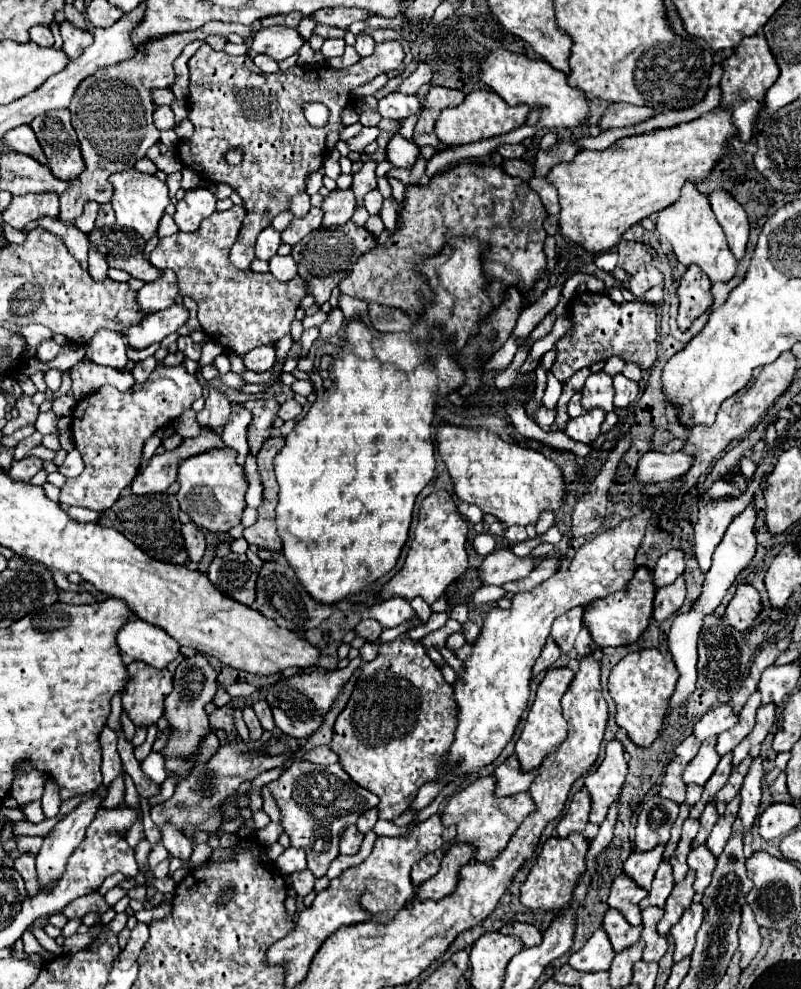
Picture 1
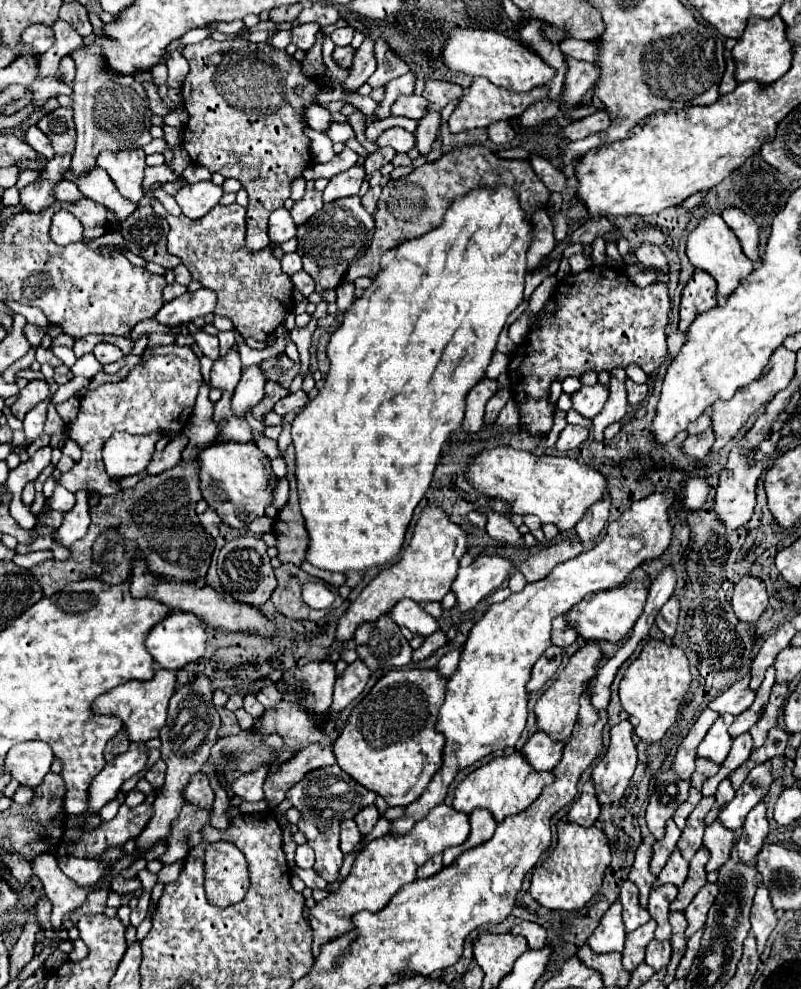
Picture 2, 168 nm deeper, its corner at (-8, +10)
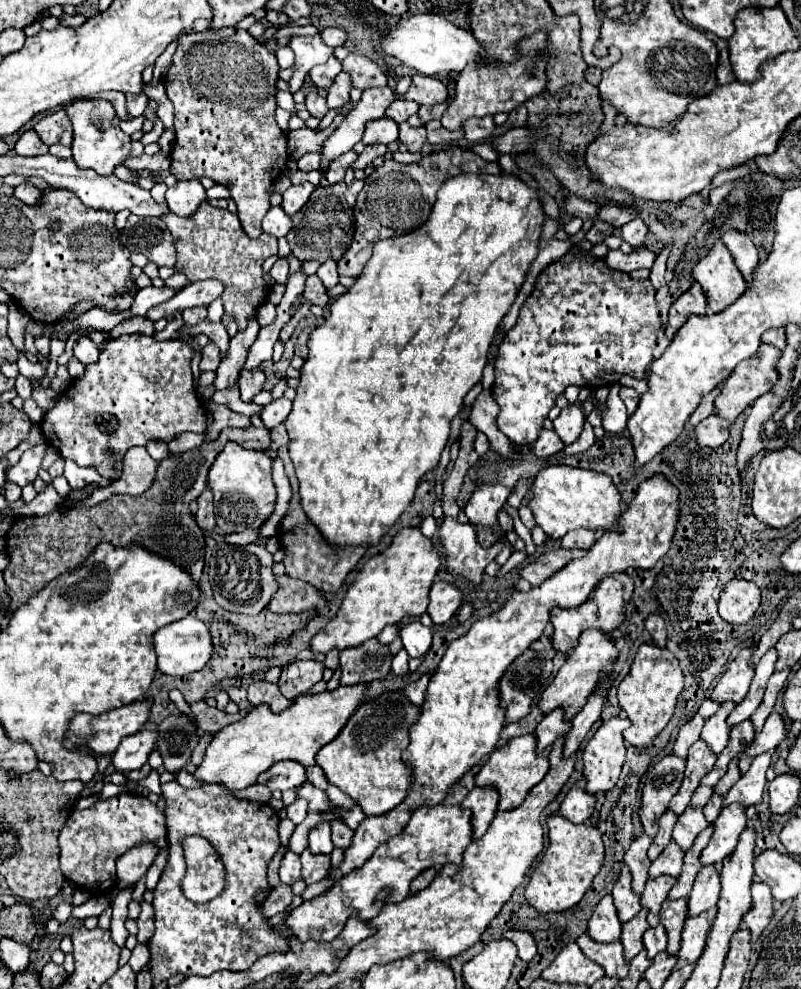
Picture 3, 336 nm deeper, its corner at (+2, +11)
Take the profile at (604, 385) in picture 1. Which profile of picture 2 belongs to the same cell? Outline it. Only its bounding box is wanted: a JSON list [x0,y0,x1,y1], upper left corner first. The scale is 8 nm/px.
[571,383,609,419]

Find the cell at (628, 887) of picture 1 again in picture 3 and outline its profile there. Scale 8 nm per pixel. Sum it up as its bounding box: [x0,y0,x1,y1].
[625,836,651,894]

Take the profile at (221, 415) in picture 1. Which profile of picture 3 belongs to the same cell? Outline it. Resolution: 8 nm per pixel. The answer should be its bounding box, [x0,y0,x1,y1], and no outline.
[177,322,229,360]

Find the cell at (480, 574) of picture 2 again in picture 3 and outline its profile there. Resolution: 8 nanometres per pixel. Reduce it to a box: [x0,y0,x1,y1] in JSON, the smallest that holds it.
[429,580,463,624]

